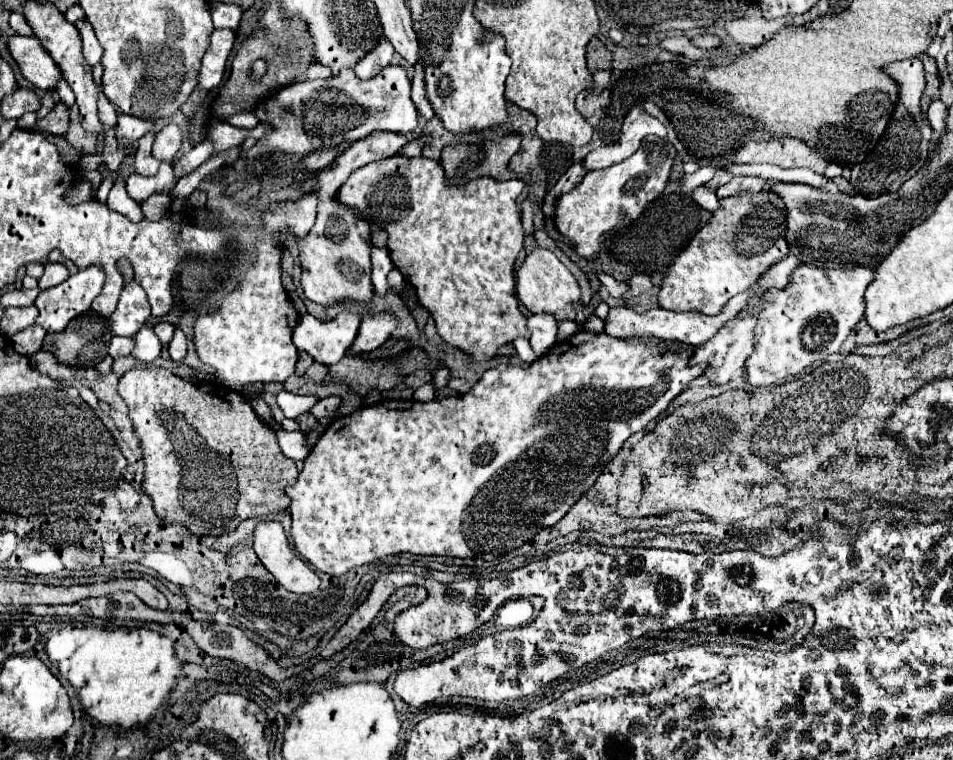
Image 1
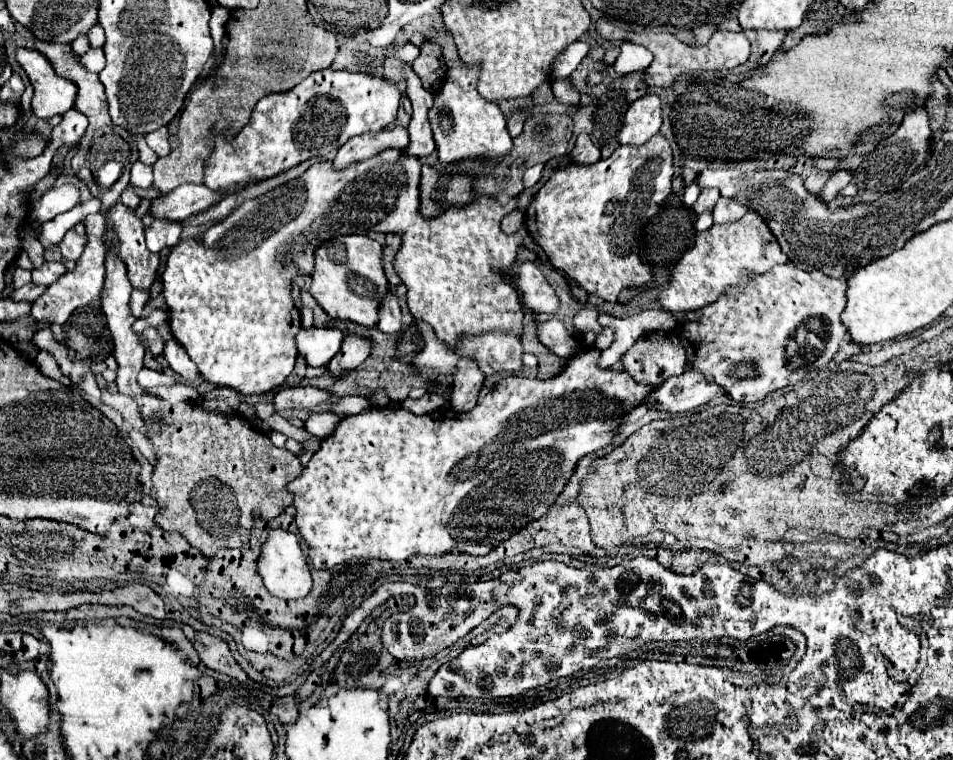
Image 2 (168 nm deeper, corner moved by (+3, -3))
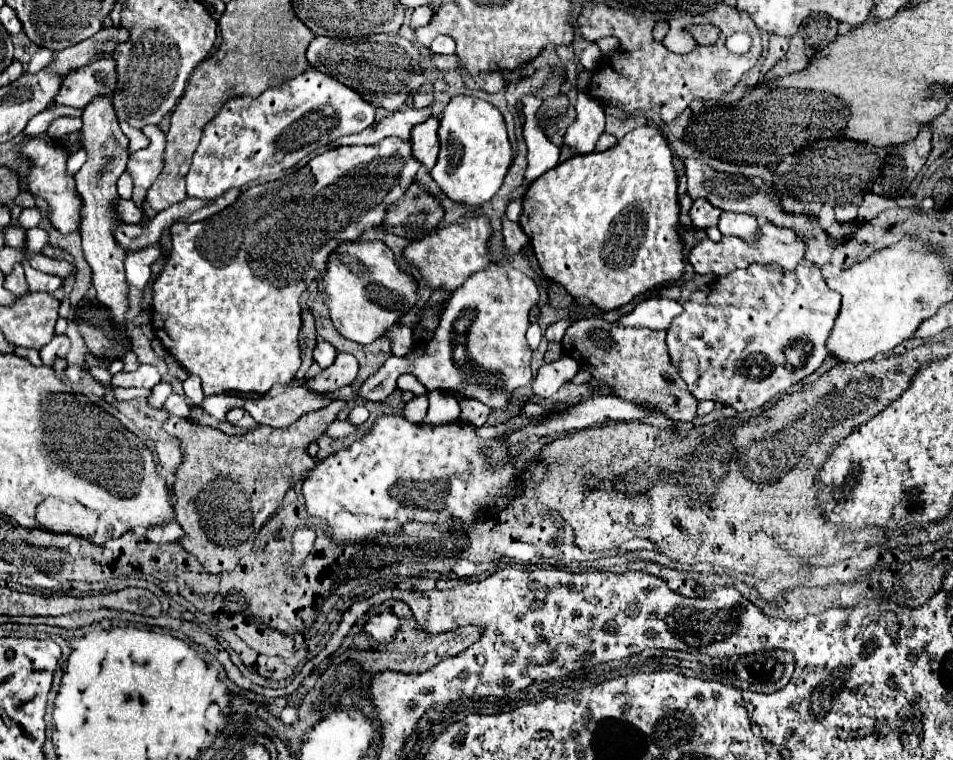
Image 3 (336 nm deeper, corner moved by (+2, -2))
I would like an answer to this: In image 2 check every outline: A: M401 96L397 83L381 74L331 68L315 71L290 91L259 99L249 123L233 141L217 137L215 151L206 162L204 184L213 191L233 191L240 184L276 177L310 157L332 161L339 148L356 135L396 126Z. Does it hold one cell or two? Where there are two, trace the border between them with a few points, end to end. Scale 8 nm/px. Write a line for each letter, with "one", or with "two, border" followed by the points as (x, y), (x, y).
A: one

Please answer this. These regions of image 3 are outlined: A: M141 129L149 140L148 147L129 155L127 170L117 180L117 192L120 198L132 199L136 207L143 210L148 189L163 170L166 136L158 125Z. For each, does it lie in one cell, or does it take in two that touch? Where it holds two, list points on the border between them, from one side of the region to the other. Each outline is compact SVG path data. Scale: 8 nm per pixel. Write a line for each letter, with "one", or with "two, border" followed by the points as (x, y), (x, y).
A: two, border (127, 168), (133, 181), (131, 198)

